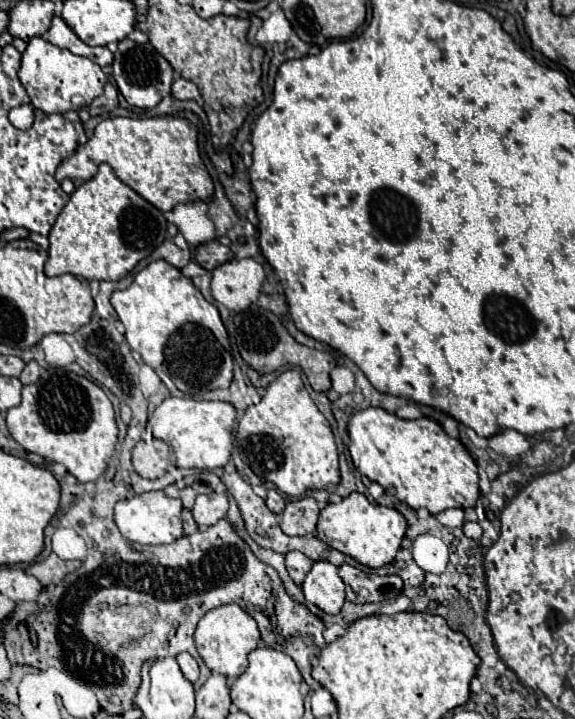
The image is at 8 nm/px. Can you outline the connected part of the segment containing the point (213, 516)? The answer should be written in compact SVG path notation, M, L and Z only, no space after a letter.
M201 494L191 508L191 514L199 526L213 526L227 514L227 496L225 494Z

